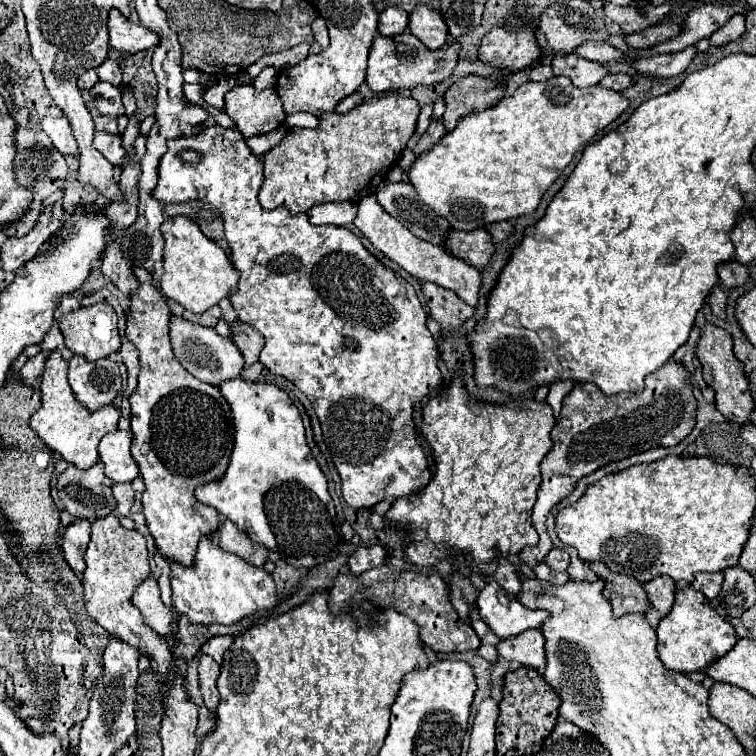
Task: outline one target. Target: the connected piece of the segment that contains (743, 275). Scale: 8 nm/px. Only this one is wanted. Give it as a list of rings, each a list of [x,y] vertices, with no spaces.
[[[737,260],[721,262],[721,264],[717,266],[717,272],[719,272],[719,280],[721,280],[725,286],[729,286],[729,288],[741,286],[741,284],[745,284],[747,278],[749,278],[747,266],[741,264],[741,262],[737,262]]]

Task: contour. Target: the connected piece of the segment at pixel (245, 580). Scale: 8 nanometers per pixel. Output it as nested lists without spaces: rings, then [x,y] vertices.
[[[211,538],[199,542],[193,568],[183,568],[171,562],[171,588],[173,606],[179,614],[185,614],[191,624],[231,626],[257,612],[271,612],[279,604],[275,582],[263,568],[255,568],[239,556],[223,552]]]

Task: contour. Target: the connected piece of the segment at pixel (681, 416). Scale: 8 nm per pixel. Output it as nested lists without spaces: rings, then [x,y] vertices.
[[[669,360],[657,372],[645,378],[645,390],[639,394],[613,394],[605,396],[593,384],[575,384],[569,396],[563,400],[561,418],[551,430],[553,448],[541,462],[541,486],[537,492],[537,502],[533,506],[533,526],[539,534],[537,546],[527,546],[521,550],[519,560],[531,570],[543,562],[547,552],[553,548],[551,538],[545,530],[545,518],[549,510],[565,498],[575,482],[597,468],[651,450],[659,446],[677,446],[695,426],[695,398],[689,372]]]

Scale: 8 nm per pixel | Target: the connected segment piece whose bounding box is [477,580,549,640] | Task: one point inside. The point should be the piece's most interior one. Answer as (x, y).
(506, 616)

